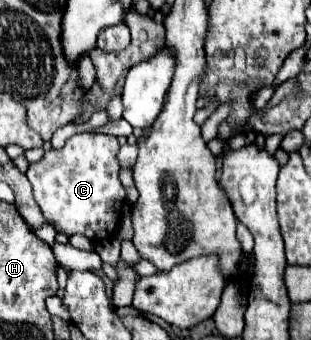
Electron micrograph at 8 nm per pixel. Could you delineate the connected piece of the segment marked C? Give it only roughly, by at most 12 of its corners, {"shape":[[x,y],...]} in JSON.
{"shape":[[75,134],[29,166],[57,232],[115,234],[115,136]]}

